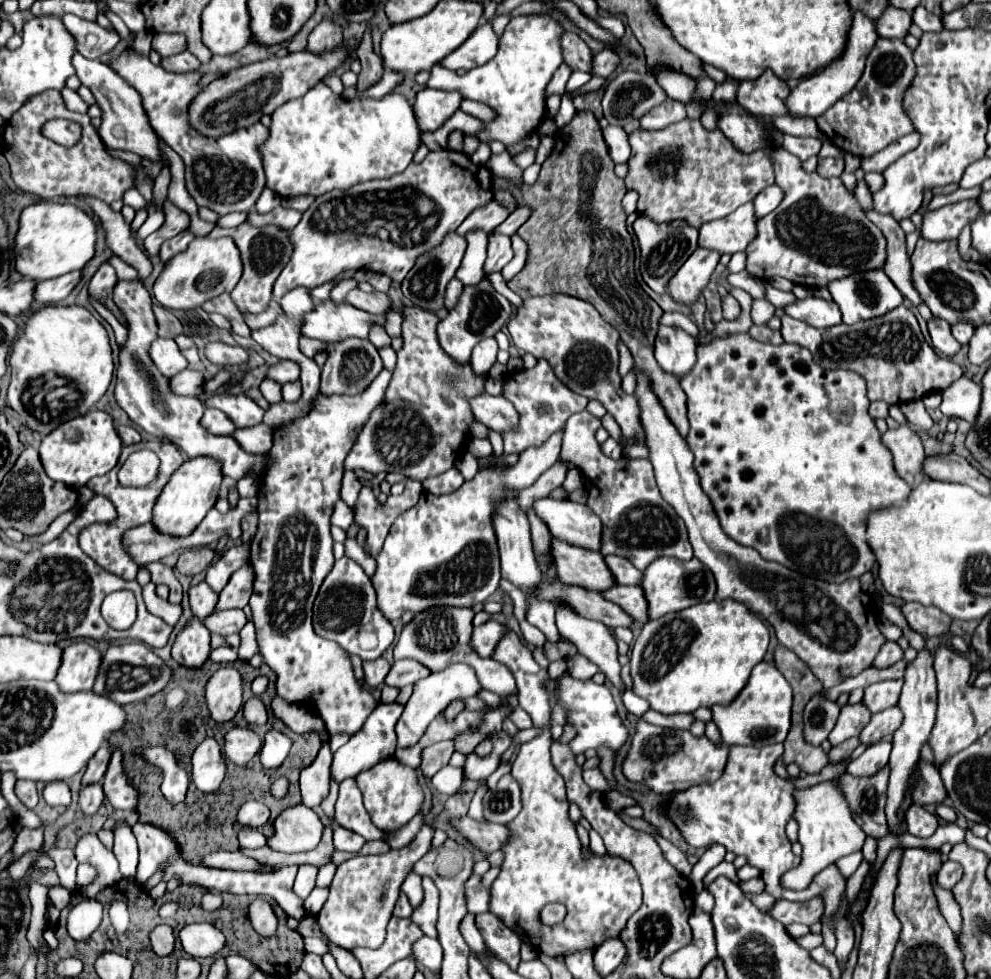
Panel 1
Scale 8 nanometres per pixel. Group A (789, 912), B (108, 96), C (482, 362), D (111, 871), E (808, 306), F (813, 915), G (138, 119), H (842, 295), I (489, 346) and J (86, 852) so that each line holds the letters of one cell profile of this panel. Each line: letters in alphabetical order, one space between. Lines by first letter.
A F
B G
C I
D J
E
H

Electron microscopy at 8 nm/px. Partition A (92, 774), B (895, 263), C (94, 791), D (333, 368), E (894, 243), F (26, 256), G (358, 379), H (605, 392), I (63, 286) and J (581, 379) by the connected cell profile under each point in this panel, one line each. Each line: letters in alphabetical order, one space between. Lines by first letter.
A
B E
C
D G
F
H J
I

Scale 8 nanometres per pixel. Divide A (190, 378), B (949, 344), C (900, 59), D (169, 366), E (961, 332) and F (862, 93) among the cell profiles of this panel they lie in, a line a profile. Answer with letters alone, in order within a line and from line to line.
A
B
C F
D
E

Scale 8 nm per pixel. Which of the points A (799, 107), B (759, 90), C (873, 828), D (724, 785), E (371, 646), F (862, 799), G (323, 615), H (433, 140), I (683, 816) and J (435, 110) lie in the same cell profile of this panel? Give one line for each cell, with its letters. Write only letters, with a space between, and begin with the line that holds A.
A
B
C F
D I
E G
H
J

